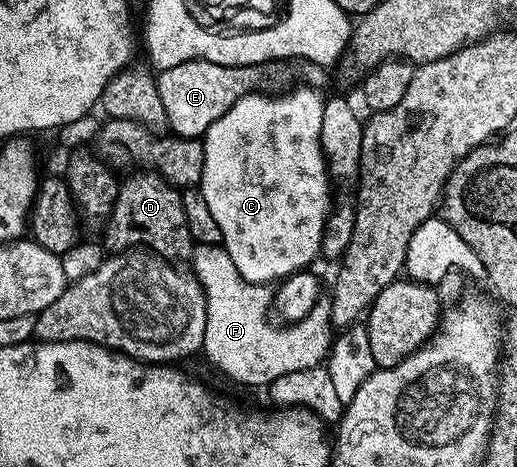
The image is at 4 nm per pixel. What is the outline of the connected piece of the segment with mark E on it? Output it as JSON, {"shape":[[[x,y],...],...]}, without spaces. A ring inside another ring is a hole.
{"shape":[[[191,59],[178,66],[162,69],[157,75],[158,94],[165,107],[168,129],[183,139],[200,139],[217,119],[221,118],[242,97],[252,95],[270,88],[271,84],[279,84],[290,76],[290,70],[280,61],[267,61],[261,64],[221,64],[205,59]]]}

